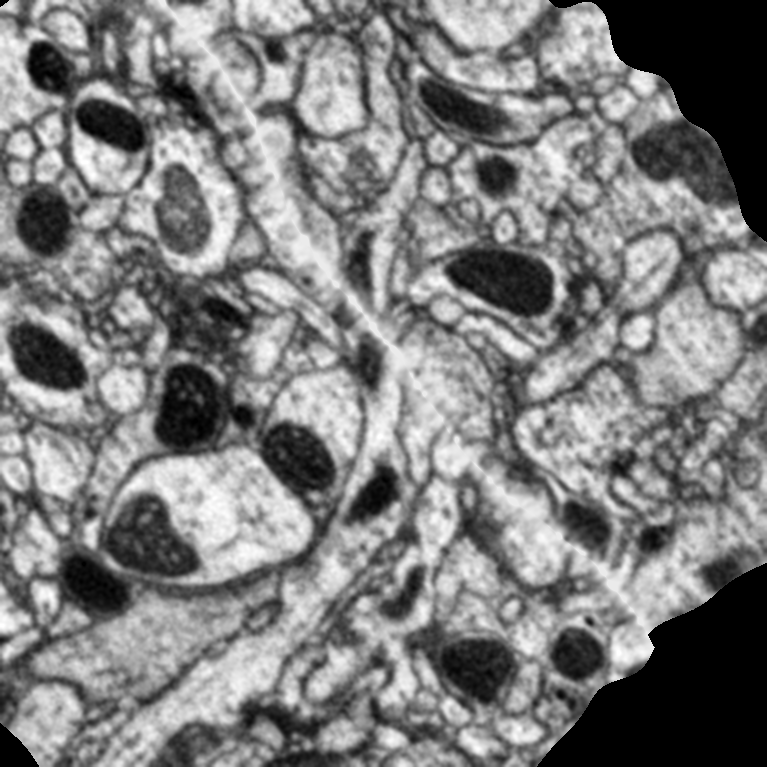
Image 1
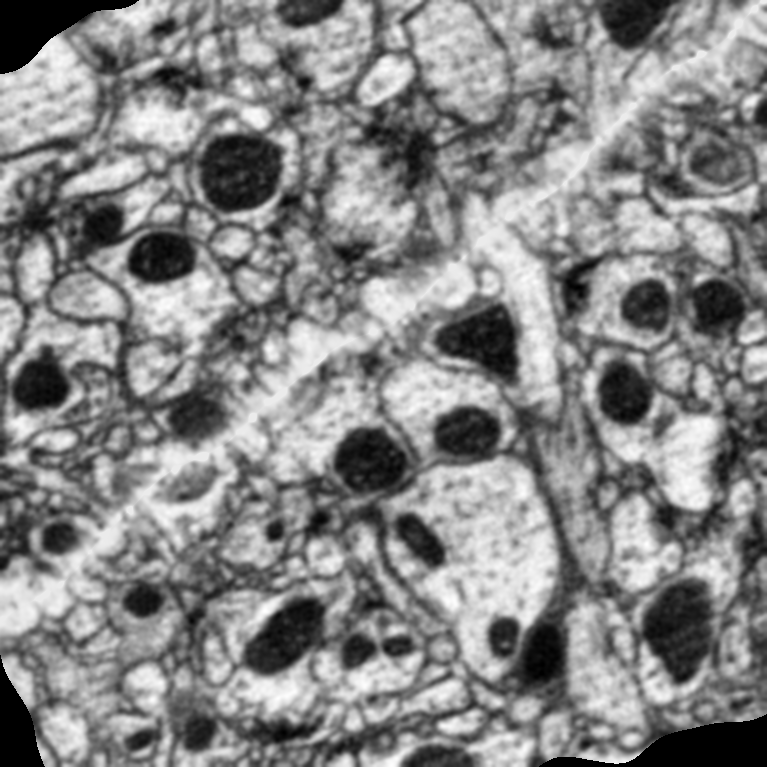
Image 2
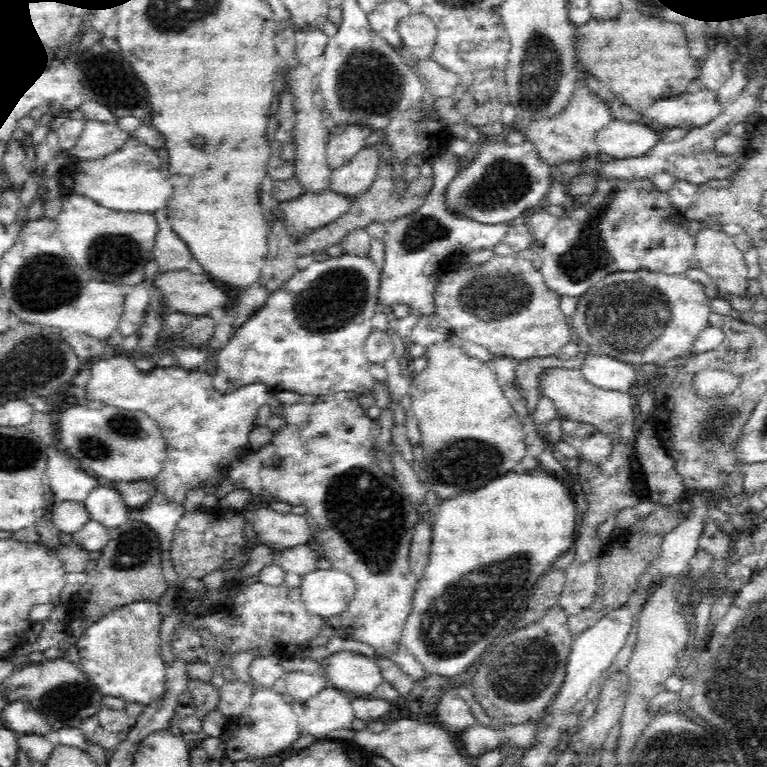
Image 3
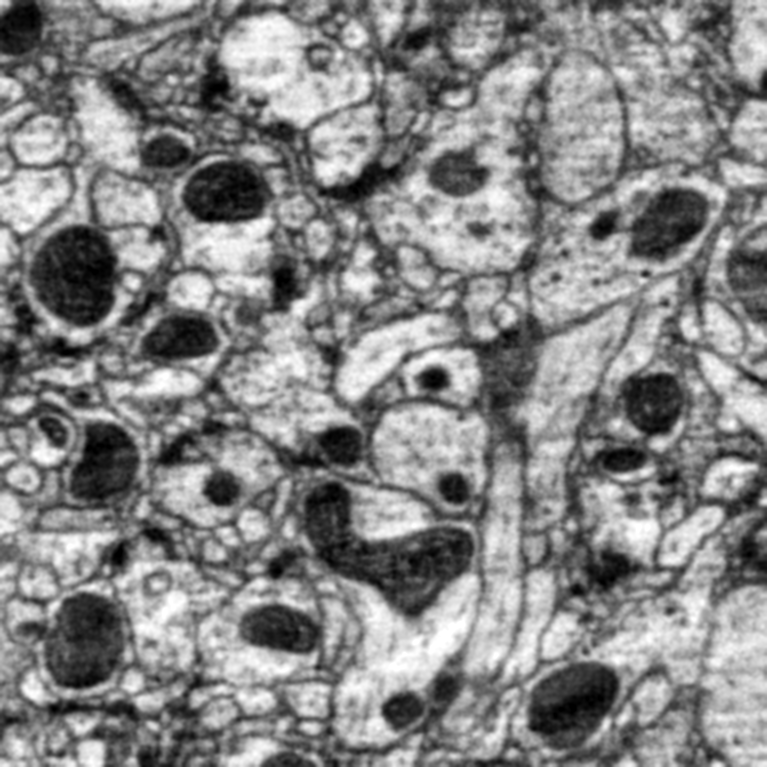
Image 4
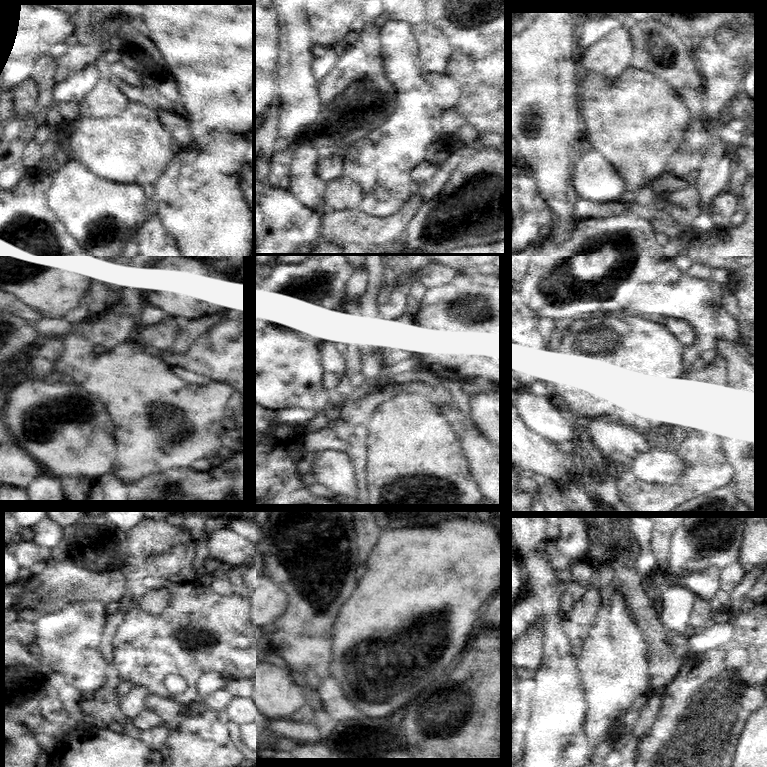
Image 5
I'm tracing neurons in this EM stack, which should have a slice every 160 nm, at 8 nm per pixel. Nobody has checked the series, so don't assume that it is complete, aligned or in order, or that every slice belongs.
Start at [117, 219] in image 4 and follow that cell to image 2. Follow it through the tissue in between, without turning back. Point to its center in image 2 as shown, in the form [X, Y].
[83, 296]

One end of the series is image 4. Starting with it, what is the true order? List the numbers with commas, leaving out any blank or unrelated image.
4, 2, 1, 5, 3

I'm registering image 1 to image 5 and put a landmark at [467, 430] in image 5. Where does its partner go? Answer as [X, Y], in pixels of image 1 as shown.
[381, 439]

